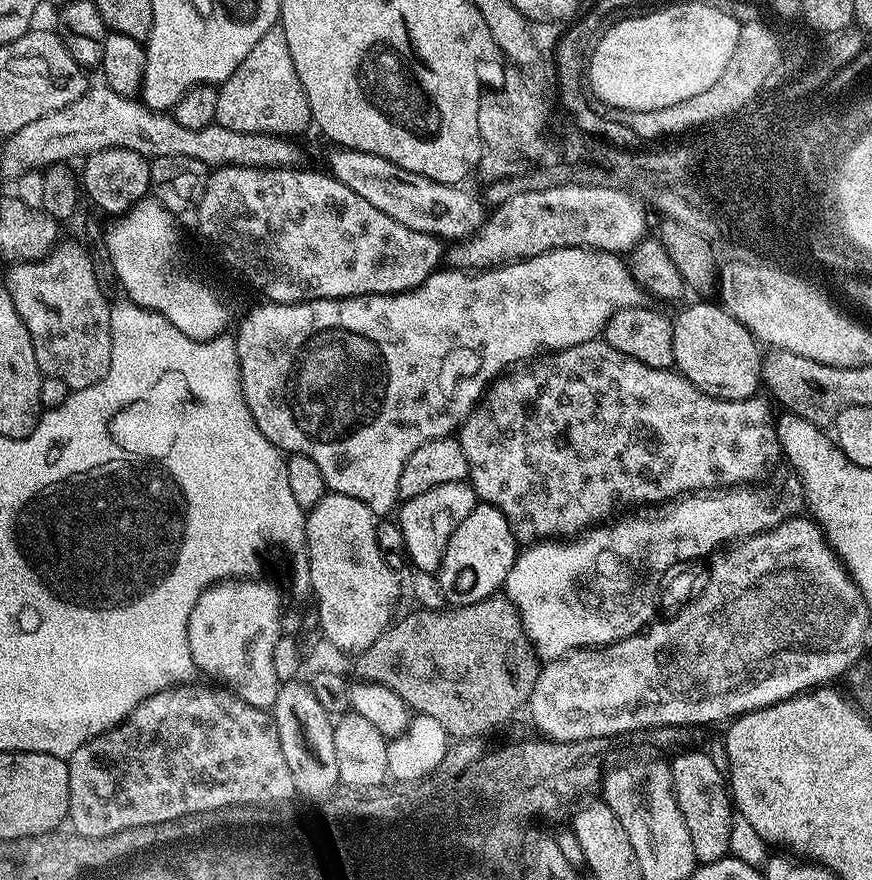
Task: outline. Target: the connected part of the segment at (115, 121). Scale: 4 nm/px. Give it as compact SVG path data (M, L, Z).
M90 86L70 106L62 106L62 110L54 110L54 114L46 114L38 118L38 122L30 122L30 126L22 126L10 139L3 141L4 168L12 176L20 176L31 168L43 170L50 164L63 164L65 162L79 161L111 148L125 148L134 150L138 154L149 158L157 156L185 156L186 158L198 158L209 170L225 168L226 166L246 166L247 168L294 168L301 162L300 154L291 139L271 132L239 132L230 130L218 123L206 125L202 130L190 130L182 126L171 114L154 112L144 107L139 99L131 96L123 96L107 86Z

